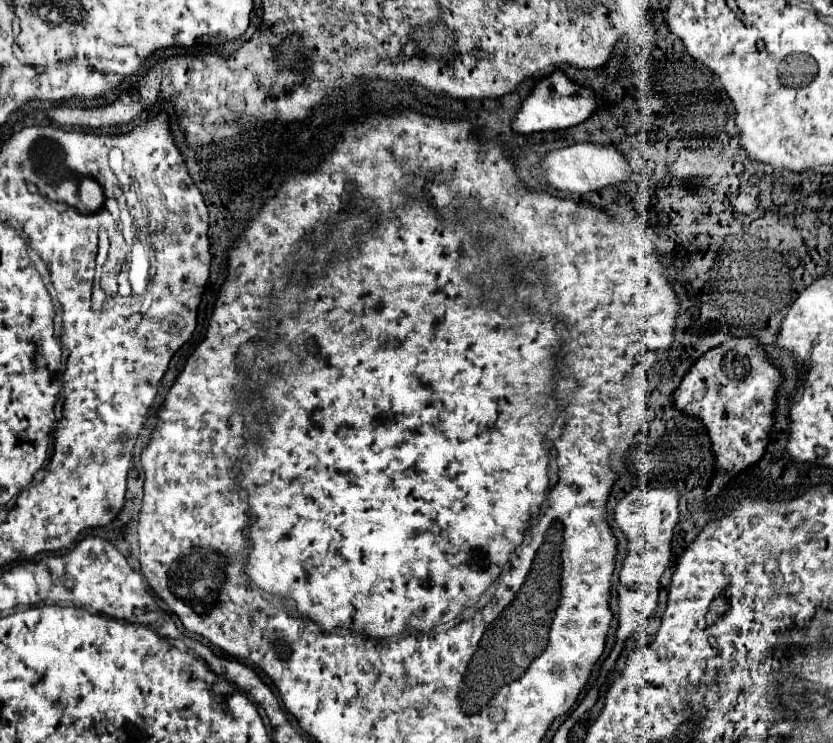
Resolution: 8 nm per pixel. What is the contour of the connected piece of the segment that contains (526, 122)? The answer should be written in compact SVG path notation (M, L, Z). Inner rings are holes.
M555 71L553 75L537 81L535 87L531 89L531 93L521 101L517 115L511 123L511 129L513 129L513 133L519 133L519 135L567 129L567 127L573 127L577 123L583 123L599 107L601 107L601 101L589 89L577 87L573 81L569 81L565 77L565 73Z

